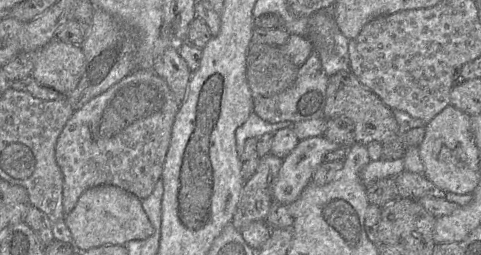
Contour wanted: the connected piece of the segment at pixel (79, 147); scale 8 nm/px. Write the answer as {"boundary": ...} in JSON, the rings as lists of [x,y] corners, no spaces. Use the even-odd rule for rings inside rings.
{"boundary":[[[136,68],[132,73],[92,98],[74,111],[60,133],[55,146],[55,159],[63,174],[63,211],[70,213],[79,197],[88,189],[113,185],[140,200],[151,195],[161,178],[171,142],[172,126],[180,104],[167,82],[154,69]]]}

